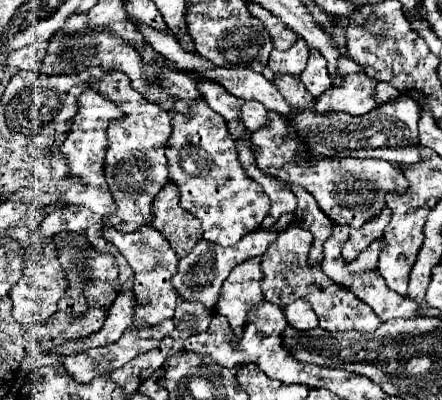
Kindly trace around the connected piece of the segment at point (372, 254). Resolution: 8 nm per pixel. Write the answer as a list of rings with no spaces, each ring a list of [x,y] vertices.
[[[382,239],[374,241],[374,243],[368,247],[368,251],[360,253],[360,257],[358,257],[356,261],[348,263],[346,267],[348,267],[348,269],[354,269],[354,271],[364,271],[364,269],[368,269],[368,267],[376,267],[376,259],[378,259],[380,247],[382,247]]]

